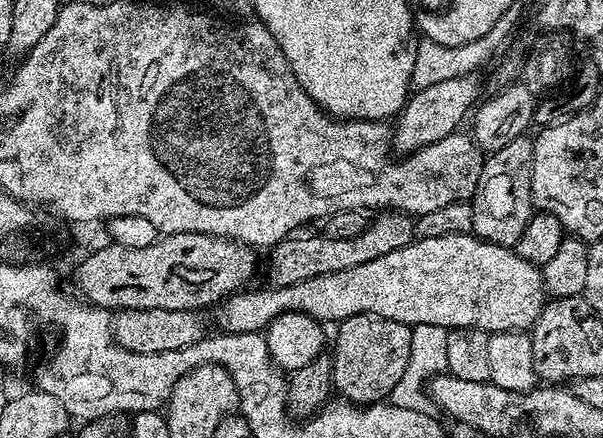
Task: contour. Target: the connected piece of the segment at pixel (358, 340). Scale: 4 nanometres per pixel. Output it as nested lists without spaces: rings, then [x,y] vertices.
[[[356,314],[344,318],[336,330],[337,339],[331,342],[334,391],[344,401],[356,402],[359,406],[372,406],[374,402],[386,401],[402,379],[403,372],[408,370],[411,327],[374,314]]]

